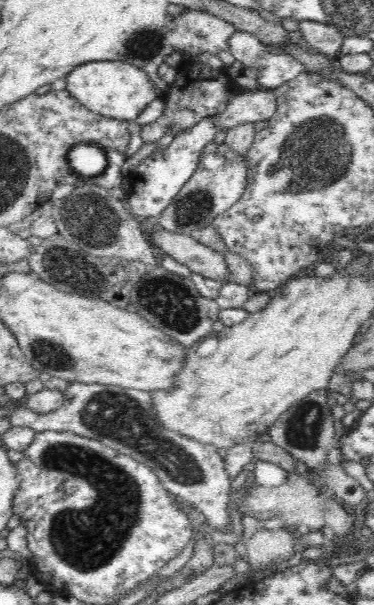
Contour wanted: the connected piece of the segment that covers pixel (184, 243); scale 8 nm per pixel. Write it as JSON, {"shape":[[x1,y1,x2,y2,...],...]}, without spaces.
{"shape":[[166,229,152,233,151,244,160,247,194,273,223,283,228,282,228,266,224,260,224,252,202,245,191,236,172,233]]}

